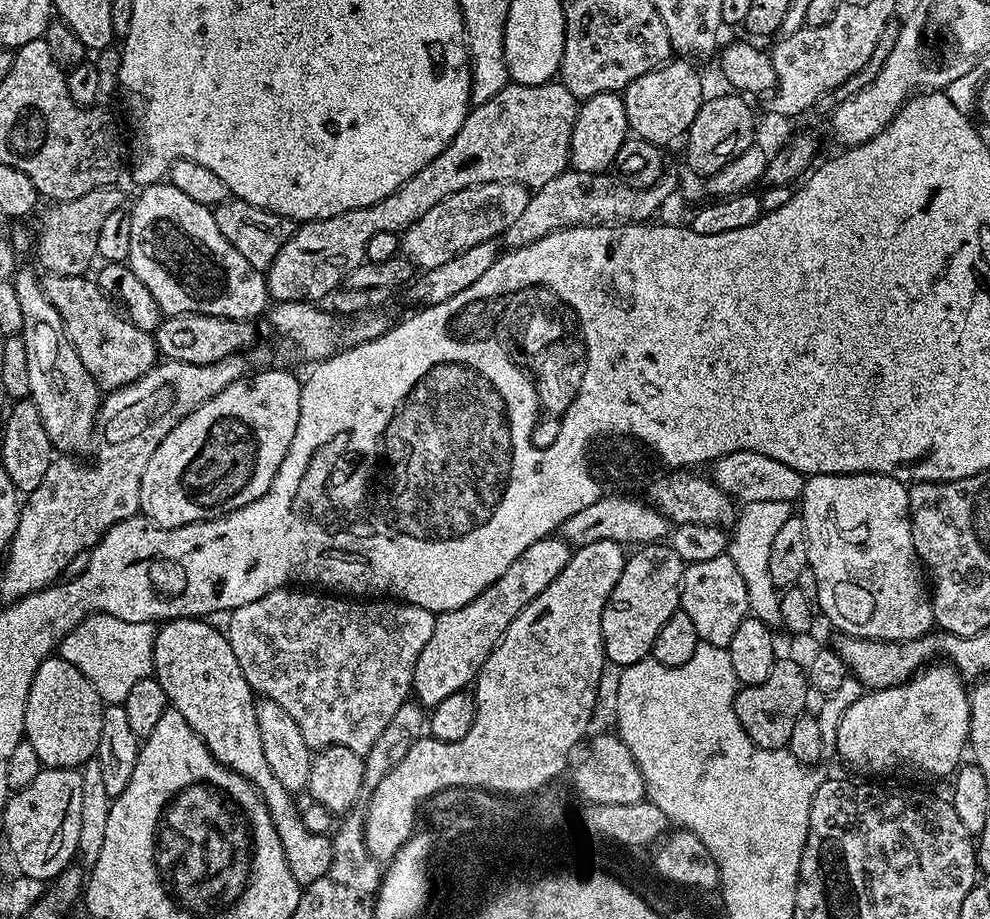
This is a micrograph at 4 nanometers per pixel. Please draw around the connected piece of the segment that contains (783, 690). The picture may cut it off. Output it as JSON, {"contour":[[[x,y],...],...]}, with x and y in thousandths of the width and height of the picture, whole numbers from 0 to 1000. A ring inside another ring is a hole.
{"contour":[[[785,717],[784,724],[774,733],[774,742],[766,742],[748,748],[744,752],[739,767],[745,777],[745,786],[749,794],[767,814],[791,815],[795,811],[802,788],[817,769],[816,753],[818,745],[811,721],[804,718]]]}

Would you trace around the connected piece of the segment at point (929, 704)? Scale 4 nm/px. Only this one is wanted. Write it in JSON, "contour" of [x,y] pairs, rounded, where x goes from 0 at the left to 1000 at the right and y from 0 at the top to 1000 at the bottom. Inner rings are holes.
{"contour":[[[941,720],[932,729],[925,732],[921,739],[916,740],[913,744],[908,744],[906,749],[886,749],[878,752],[869,758],[867,764],[863,764],[859,768],[859,773],[855,773],[855,777],[851,777],[851,790],[846,790],[846,803],[844,804],[843,817],[848,818],[848,823],[861,836],[866,836],[869,840],[878,840],[878,845],[893,847],[889,844],[958,844],[961,845],[966,837],[972,830],[972,824],[975,822],[976,811],[978,807],[978,795],[980,794],[980,764],[978,763],[980,753],[976,748],[975,741],[969,731],[957,720]]]}

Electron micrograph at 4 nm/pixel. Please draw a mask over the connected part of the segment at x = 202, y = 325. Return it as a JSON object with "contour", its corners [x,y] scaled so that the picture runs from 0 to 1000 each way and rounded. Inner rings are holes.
{"contour":[[[189,339],[179,344],[167,343],[166,349],[156,362],[158,381],[163,388],[192,394],[193,396],[211,397],[247,382],[257,370],[258,354],[254,349],[228,347],[218,343],[204,343]]]}

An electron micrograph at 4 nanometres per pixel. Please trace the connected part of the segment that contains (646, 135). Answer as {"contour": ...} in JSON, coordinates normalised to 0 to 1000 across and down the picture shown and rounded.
{"contour":[[[683,63],[678,67],[662,74],[660,78],[648,81],[648,85],[640,85],[630,95],[629,106],[632,115],[632,128],[639,149],[655,152],[658,157],[674,159],[694,145],[697,133],[701,133],[701,124],[705,124],[707,114],[713,108],[711,91],[703,79],[702,69],[691,63]]]}

